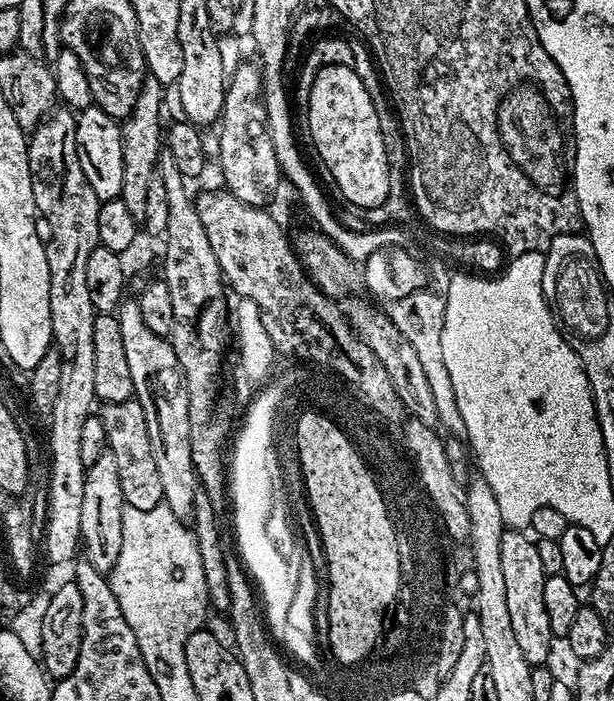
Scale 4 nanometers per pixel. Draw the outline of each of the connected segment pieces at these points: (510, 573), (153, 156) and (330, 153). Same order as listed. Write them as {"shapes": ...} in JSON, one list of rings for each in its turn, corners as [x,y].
{"shapes":[[[[505,530],[502,534],[502,571],[506,581],[506,607],[510,609],[510,630],[514,630],[522,658],[533,666],[547,665],[554,637],[550,618],[546,618],[546,602],[542,602],[545,574],[538,558],[536,540],[531,535],[520,530]]],[[[145,75],[144,85],[138,94],[134,110],[122,122],[122,190],[118,199],[130,210],[137,222],[143,221],[146,214],[146,194],[150,182],[158,174],[160,150],[166,136],[166,128],[160,125],[160,111],[164,108],[165,89],[153,76]]],[[[328,65],[317,74],[310,90],[306,123],[312,144],[341,194],[356,208],[371,210],[383,206],[390,190],[386,146],[378,112],[355,67]]]]}

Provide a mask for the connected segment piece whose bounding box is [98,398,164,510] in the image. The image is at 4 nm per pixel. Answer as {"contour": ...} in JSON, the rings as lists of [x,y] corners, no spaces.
{"contour":[[[135,398],[126,402],[104,404],[98,415],[106,430],[107,451],[114,454],[118,461],[118,486],[122,486],[122,498],[125,505],[134,510],[154,510],[154,506],[164,503],[162,482],[158,479],[158,466],[154,463],[154,449],[150,447],[150,430],[146,430],[146,414],[142,414],[142,406]]]}

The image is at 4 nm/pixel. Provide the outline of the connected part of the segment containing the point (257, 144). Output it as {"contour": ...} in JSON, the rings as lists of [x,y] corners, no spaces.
{"contour":[[[242,62],[232,75],[229,75],[224,109],[218,121],[218,133],[221,144],[218,167],[220,167],[221,174],[224,175],[223,187],[230,194],[234,194],[234,198],[238,198],[238,202],[246,202],[246,206],[268,208],[271,200],[275,198],[280,184],[282,185],[282,173],[278,158],[274,154],[274,142],[270,138],[270,126],[264,105],[264,76],[260,72],[259,63]]]}

